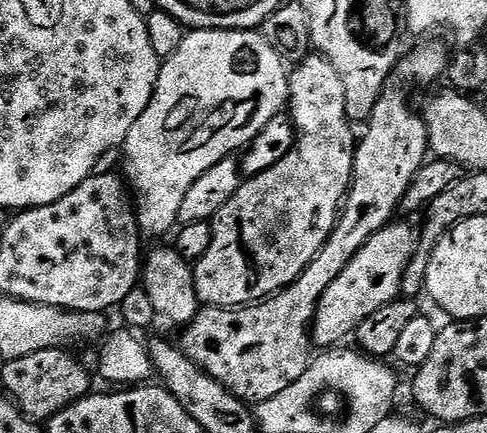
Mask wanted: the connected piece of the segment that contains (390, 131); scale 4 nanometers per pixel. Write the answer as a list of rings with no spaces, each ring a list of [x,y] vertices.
[[[432,41],[417,42],[420,44],[413,51],[411,48],[390,73],[378,97],[378,105],[374,105],[368,118],[368,132],[361,134],[356,144],[352,183],[348,186],[347,196],[336,216],[336,227],[330,233],[324,248],[314,257],[314,261],[310,261],[304,272],[283,291],[277,291],[259,303],[249,303],[246,307],[201,306],[192,322],[183,328],[184,336],[178,339],[178,345],[184,350],[186,357],[201,364],[207,375],[214,377],[214,381],[221,383],[227,391],[234,393],[245,403],[257,405],[269,401],[270,397],[275,397],[282,389],[289,388],[305,373],[314,358],[312,323],[316,319],[318,301],[322,301],[322,293],[326,293],[326,289],[330,289],[331,283],[338,278],[338,273],[342,273],[342,269],[346,269],[346,265],[354,261],[354,253],[358,253],[358,249],[362,249],[362,245],[366,245],[366,241],[370,241],[374,233],[378,233],[397,218],[402,197],[406,197],[406,189],[410,189],[414,177],[429,158],[428,130],[421,112],[412,108],[408,98],[415,87],[428,87],[431,83],[436,83],[439,79],[441,82],[445,78],[450,51],[440,43],[428,42]]]

